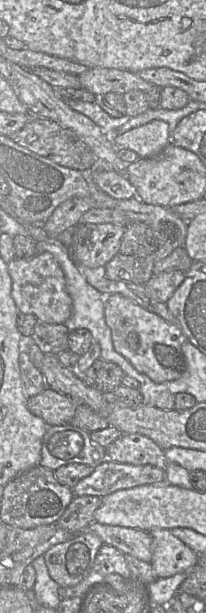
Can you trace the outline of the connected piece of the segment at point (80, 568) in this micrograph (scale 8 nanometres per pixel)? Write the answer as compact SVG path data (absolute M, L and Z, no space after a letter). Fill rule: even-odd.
M80 533L48 549L43 557L50 577L60 586L75 586L87 577L103 545L93 533Z

